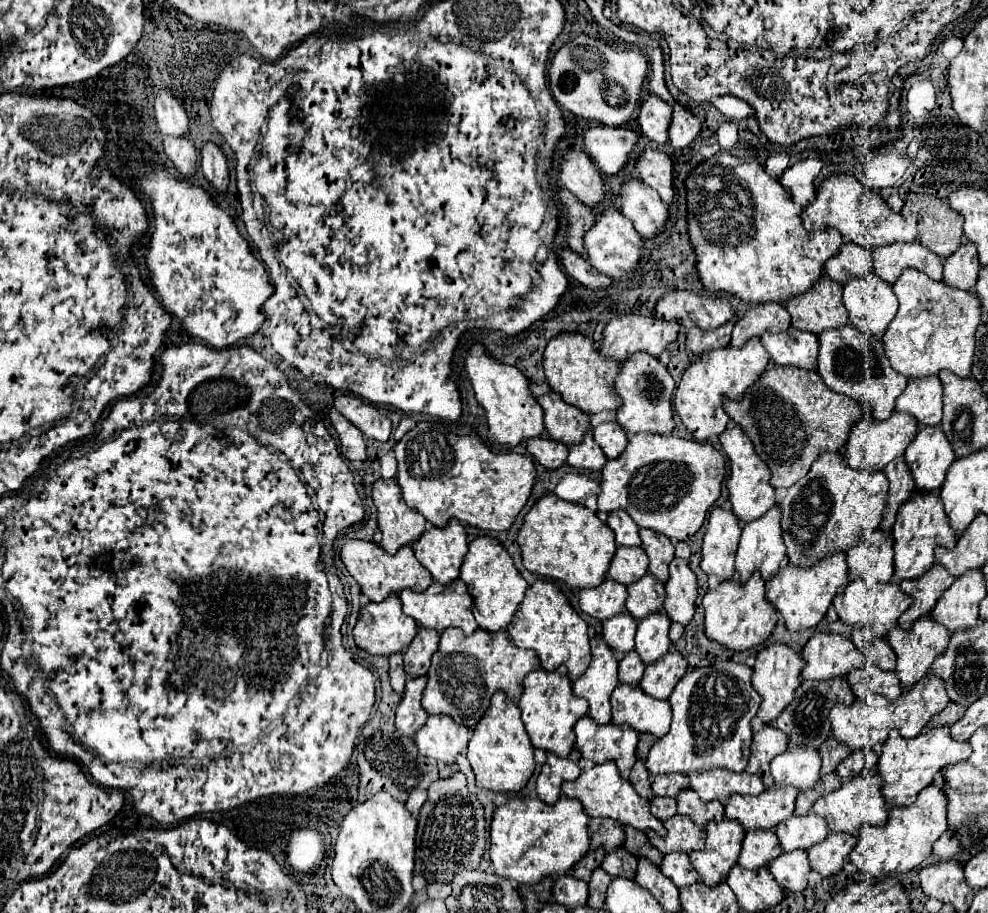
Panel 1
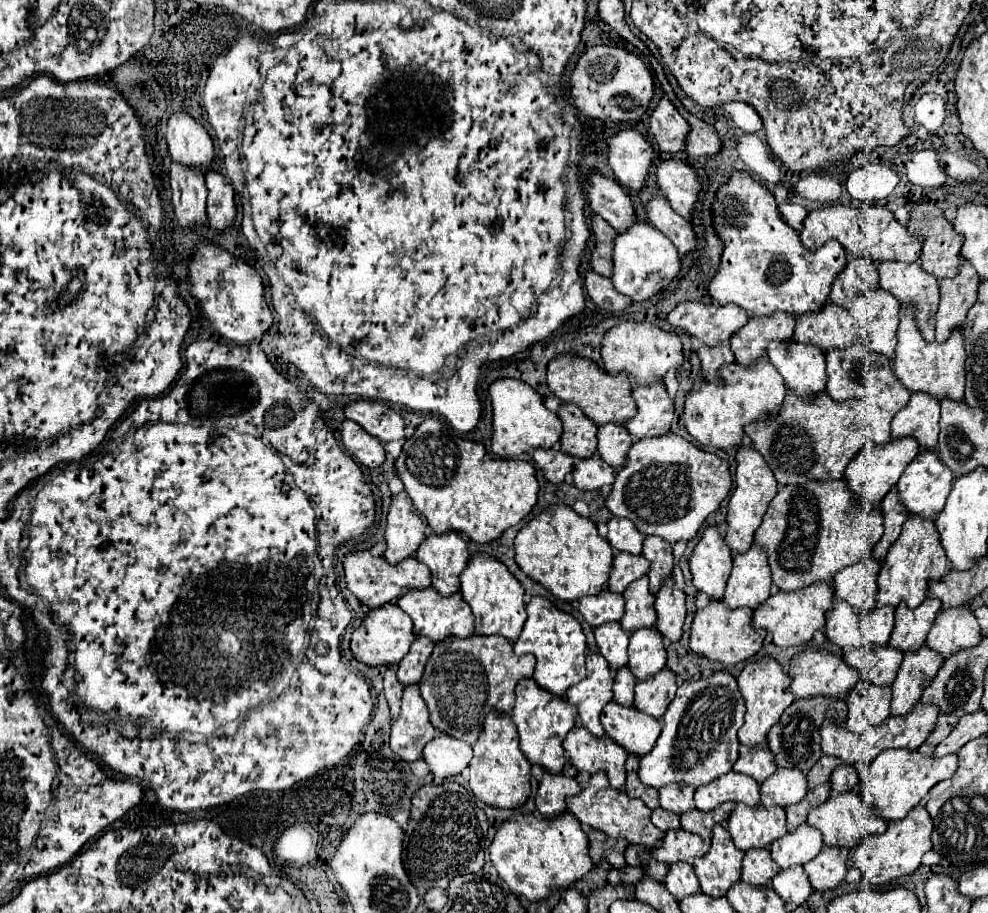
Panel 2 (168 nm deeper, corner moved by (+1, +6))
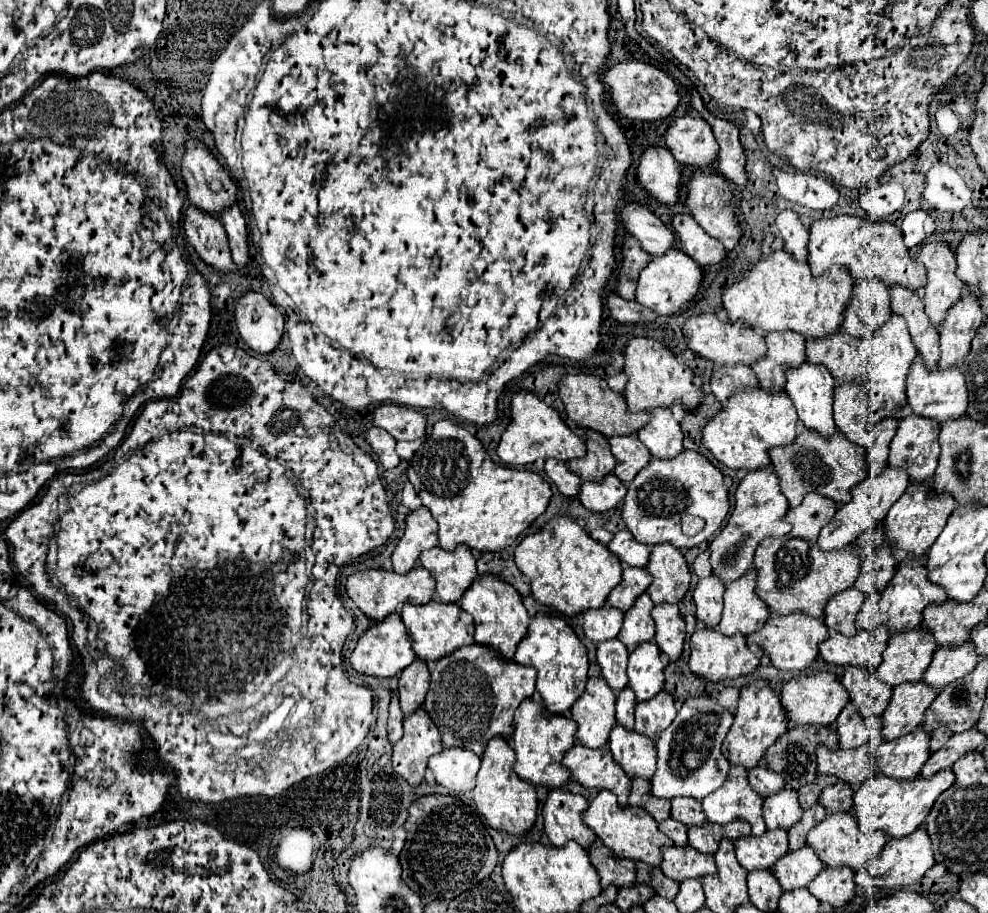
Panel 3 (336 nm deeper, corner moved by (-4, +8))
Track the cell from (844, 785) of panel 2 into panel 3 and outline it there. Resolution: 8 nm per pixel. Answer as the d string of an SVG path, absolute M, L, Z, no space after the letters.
M837 781L835 785L829 785L823 789L819 801L825 803L825 809L829 813L837 813L837 811L849 811L853 807L853 787L849 783Z

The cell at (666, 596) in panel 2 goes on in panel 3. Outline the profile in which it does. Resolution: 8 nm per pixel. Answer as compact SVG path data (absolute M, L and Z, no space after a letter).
M661 603L651 611L655 621L655 643L667 661L677 661L685 641L685 619L679 613L677 603Z

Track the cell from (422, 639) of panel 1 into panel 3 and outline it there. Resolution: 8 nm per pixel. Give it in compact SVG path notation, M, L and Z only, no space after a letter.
M415 659L415 663L405 667L399 675L399 699L403 715L409 715L413 713L413 709L421 707L427 691L429 691L427 661Z

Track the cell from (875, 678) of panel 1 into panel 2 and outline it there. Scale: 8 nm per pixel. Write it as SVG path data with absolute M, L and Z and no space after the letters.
M858 681L852 693L846 697L848 719L846 729L852 733L866 733L870 727L882 725L890 715L890 687L876 687L866 681Z

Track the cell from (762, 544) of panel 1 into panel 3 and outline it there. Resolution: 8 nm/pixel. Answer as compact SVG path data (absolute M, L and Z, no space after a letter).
M749 569L725 589L725 609L719 623L723 635L759 631L769 619L769 607L757 595L757 569Z

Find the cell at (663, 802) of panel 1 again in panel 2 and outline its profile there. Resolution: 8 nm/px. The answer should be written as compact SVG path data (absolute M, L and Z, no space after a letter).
M654 809L652 811L652 823L660 831L678 831L680 829L680 817L676 813L668 813L664 809Z

